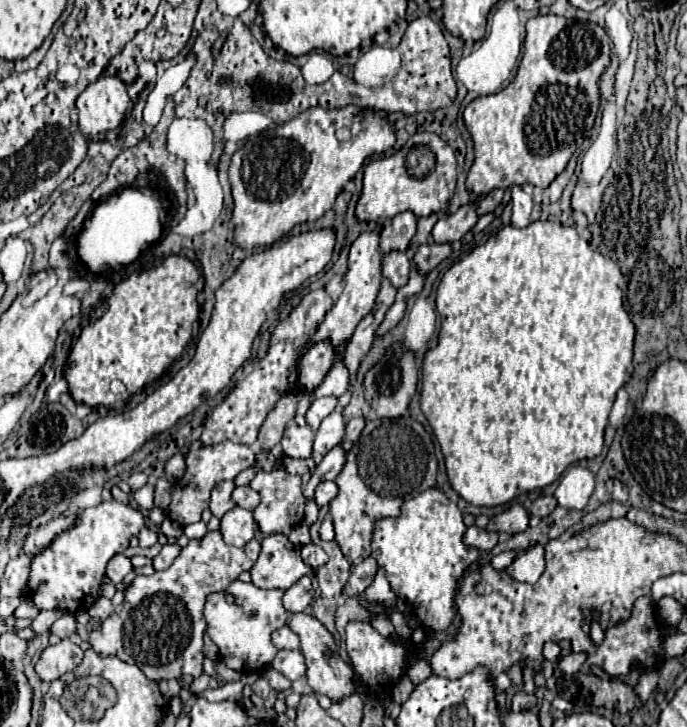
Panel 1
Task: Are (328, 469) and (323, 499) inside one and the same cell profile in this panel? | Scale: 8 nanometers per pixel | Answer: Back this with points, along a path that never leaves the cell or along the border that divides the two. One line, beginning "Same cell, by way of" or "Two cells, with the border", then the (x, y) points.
Two cells, with the border (313, 500), (316, 487), (318, 487), (318, 485), (322, 481), (335, 480)

